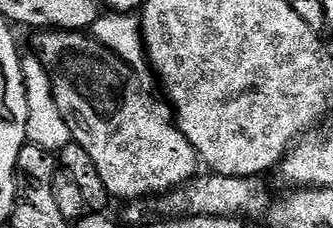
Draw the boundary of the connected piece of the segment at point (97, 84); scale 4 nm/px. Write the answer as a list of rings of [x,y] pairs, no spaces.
[[[43,31],[36,37],[39,37],[35,41],[39,62],[51,74],[53,99],[69,127],[72,142],[85,147],[89,159],[93,159],[93,167],[101,174],[101,183],[105,183],[112,198],[135,203],[140,200],[138,197],[147,197],[150,193],[166,195],[200,172],[199,153],[193,143],[185,139],[174,120],[168,117],[167,121],[157,102],[143,94],[135,78],[138,77],[136,70],[125,64],[112,49],[83,31]]]

